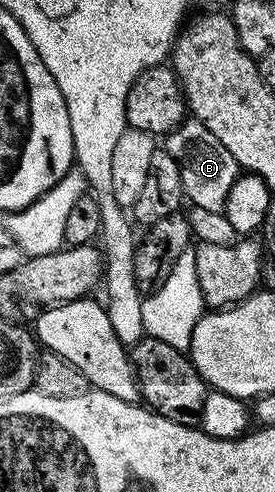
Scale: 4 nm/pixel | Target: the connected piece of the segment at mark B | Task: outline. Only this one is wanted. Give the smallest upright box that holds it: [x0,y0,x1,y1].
[164,119,240,213]

